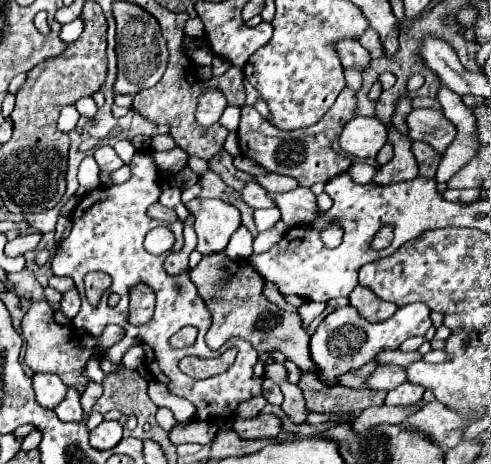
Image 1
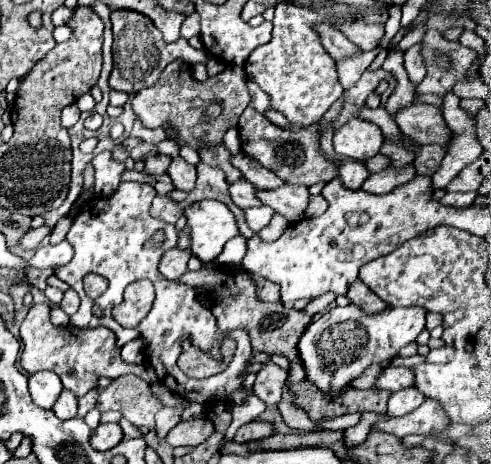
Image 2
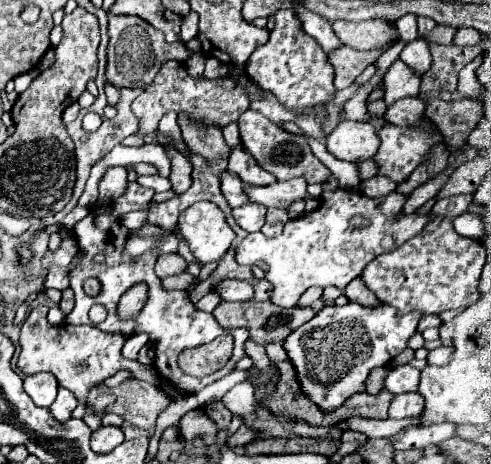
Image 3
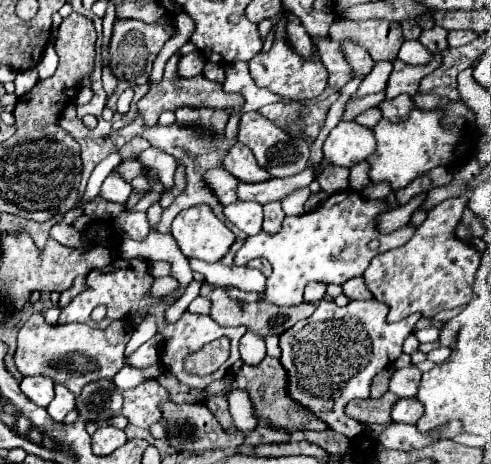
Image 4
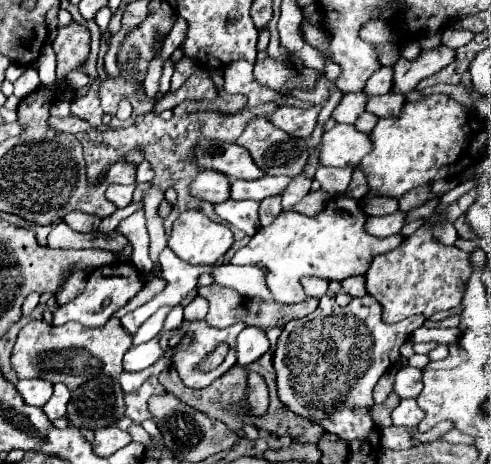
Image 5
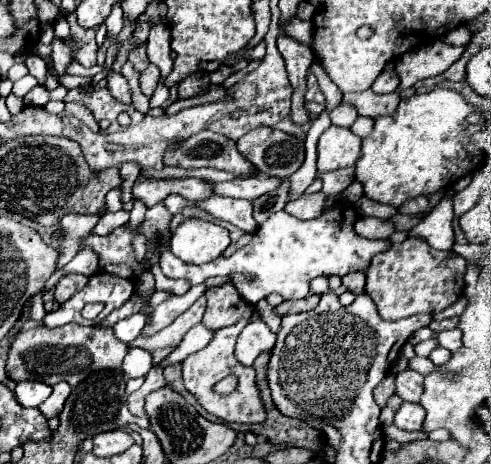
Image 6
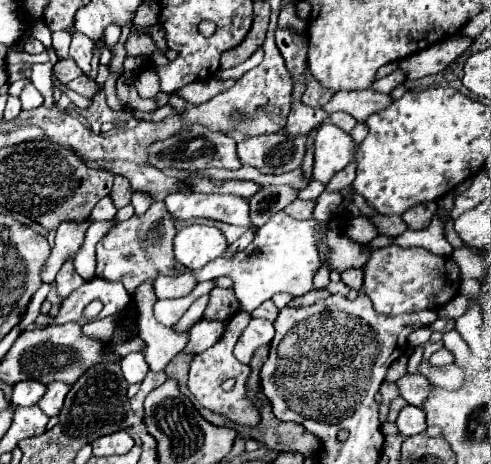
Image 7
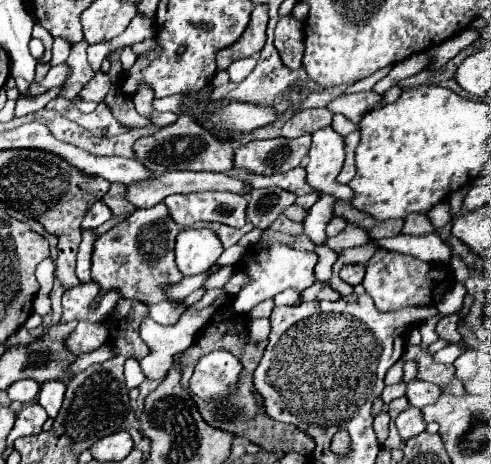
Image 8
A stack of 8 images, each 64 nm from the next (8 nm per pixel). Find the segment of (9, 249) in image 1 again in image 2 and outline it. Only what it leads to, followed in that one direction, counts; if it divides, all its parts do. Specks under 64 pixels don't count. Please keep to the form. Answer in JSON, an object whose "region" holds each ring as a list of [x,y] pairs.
{"region":[[[44,225],[28,231],[20,240],[20,246],[26,250],[35,250],[52,228]]]}

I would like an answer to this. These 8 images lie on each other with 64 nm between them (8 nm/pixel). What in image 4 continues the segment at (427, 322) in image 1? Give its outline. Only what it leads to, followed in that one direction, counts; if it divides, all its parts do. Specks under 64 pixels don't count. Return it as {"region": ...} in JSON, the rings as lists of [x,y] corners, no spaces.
{"region":[[[322,300],[310,318],[300,320],[280,336],[280,362],[288,372],[290,396],[348,438],[360,438],[362,432],[360,422],[344,414],[344,406],[354,398],[368,398],[372,376],[390,366],[390,358],[402,354],[404,340],[420,320],[418,314],[394,324],[386,318],[388,306],[378,300],[350,302],[344,308],[338,308],[332,300]]]}

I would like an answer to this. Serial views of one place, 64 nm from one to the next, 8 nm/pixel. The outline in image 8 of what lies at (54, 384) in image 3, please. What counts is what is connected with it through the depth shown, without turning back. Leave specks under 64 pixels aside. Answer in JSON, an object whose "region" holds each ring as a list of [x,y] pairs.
{"region":[[[20,380],[20,382],[14,382],[14,384],[8,388],[10,400],[20,402],[20,404],[32,402],[38,394],[40,394],[40,384],[38,384],[36,380]]]}

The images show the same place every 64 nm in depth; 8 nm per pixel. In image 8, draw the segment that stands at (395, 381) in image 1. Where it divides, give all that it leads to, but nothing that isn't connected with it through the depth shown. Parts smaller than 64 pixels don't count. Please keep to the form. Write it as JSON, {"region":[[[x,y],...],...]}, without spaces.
{"region":[[[420,378],[406,382],[406,398],[416,408],[422,408],[426,404],[436,402],[438,396],[440,396],[440,388],[432,382],[422,382]]]}

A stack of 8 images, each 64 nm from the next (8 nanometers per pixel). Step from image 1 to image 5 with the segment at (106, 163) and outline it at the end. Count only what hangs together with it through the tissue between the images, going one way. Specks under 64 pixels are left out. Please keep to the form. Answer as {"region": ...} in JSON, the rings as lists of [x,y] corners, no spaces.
{"region":[[[110,184],[106,188],[106,198],[110,202],[114,202],[118,208],[124,208],[132,202],[132,192],[134,192],[134,184],[132,186],[120,186],[120,184]]]}

